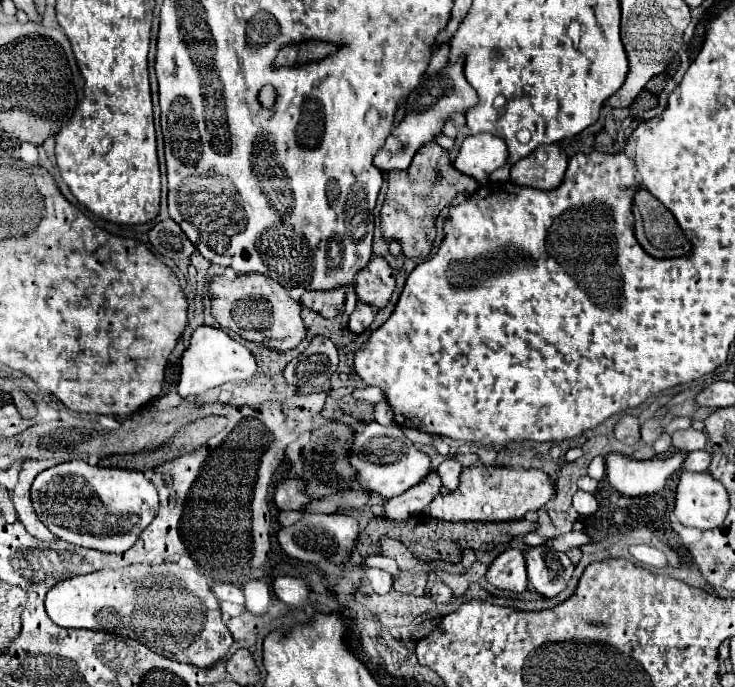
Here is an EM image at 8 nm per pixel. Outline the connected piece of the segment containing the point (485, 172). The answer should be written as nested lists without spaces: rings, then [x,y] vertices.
[[[486,133],[486,135],[466,137],[452,165],[460,173],[478,181],[478,185],[486,185],[490,181],[488,179],[490,173],[502,167],[506,159],[508,159],[506,145],[498,137]]]

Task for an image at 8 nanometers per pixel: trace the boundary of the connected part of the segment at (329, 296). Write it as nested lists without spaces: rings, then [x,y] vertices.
[[[340,287],[340,289],[332,289],[332,291],[304,291],[300,297],[300,303],[304,307],[316,311],[324,319],[334,319],[340,315],[340,311],[344,307],[344,299],[346,299],[346,293]]]

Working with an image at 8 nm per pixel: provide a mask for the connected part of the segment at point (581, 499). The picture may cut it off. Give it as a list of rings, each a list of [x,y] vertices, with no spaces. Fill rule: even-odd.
[[[578,490],[574,494],[574,499],[572,499],[572,507],[574,507],[582,517],[588,517],[588,515],[592,515],[594,511],[597,511],[598,501],[592,493]]]

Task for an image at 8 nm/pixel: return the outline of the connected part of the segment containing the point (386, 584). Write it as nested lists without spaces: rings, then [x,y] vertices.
[[[366,567],[364,569],[364,583],[368,583],[378,595],[384,595],[390,591],[392,587],[392,577],[380,569],[372,569],[372,567]]]

